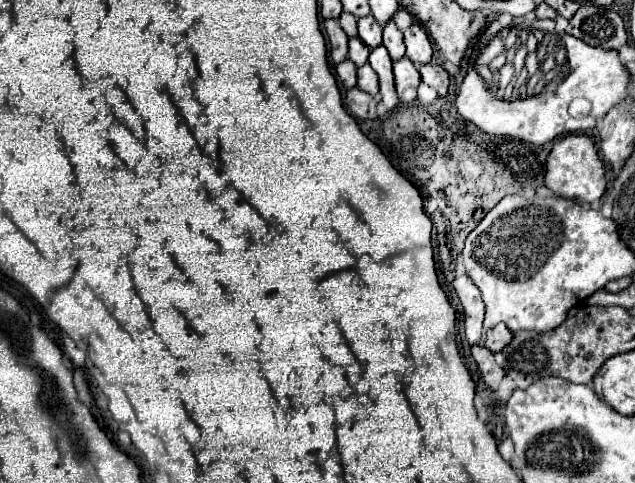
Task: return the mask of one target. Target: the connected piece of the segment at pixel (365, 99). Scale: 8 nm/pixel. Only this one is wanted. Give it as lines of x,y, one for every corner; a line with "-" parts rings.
358,87
350,89
346,93
346,105
350,109
350,113
356,117
356,119
378,119
376,115
376,101
372,95
360,91

